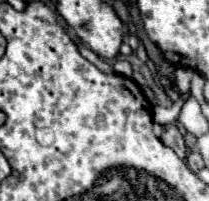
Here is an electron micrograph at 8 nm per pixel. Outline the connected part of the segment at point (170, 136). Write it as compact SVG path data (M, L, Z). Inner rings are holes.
M169 126L169 128L165 128L165 130L163 130L163 134L161 134L161 142L163 142L163 144L167 144L169 148L173 148L173 150L177 152L177 156L179 156L179 158L185 158L185 154L187 154L185 140L183 140L181 132L179 132L175 126Z

